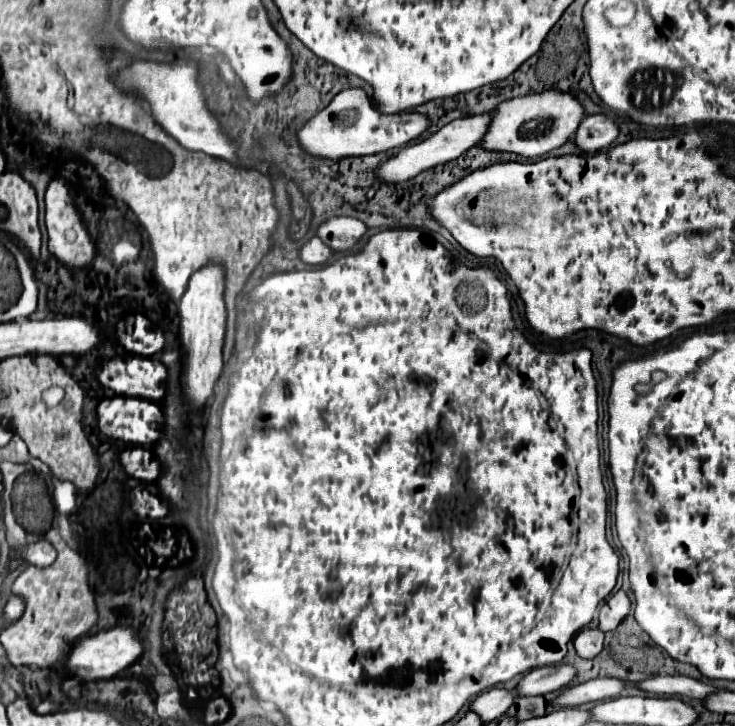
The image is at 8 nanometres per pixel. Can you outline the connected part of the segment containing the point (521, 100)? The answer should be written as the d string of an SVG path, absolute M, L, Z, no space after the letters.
M550 89L544 93L516 97L496 107L494 119L482 139L482 147L492 151L510 151L528 159L542 157L548 151L570 141L576 135L584 117L586 117L586 111L578 101L578 97L566 91Z

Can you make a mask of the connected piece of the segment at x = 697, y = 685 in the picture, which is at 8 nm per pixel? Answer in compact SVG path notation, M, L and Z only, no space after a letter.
M688 675L650 677L650 679L640 681L638 689L656 693L656 695L676 695L676 697L692 697L692 699L704 699L718 691L718 687L704 683L702 679L688 677Z

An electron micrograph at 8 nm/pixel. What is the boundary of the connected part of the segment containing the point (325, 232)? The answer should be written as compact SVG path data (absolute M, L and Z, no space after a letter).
M334 217L320 225L318 237L336 251L348 251L362 241L368 227L354 217Z

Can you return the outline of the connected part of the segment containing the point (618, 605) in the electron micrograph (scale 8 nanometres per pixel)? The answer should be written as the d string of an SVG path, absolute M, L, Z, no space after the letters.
M620 589L616 591L612 597L608 597L608 601L600 607L600 629L606 631L614 631L630 613L630 599L628 595Z

